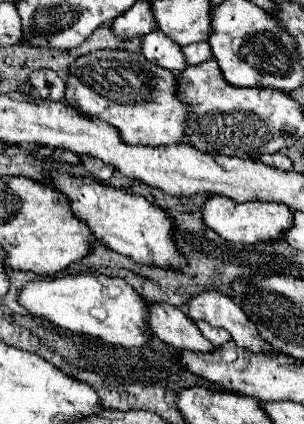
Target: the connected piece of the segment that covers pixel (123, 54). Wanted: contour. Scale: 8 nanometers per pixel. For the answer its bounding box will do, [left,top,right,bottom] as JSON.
[66,49,186,145]

